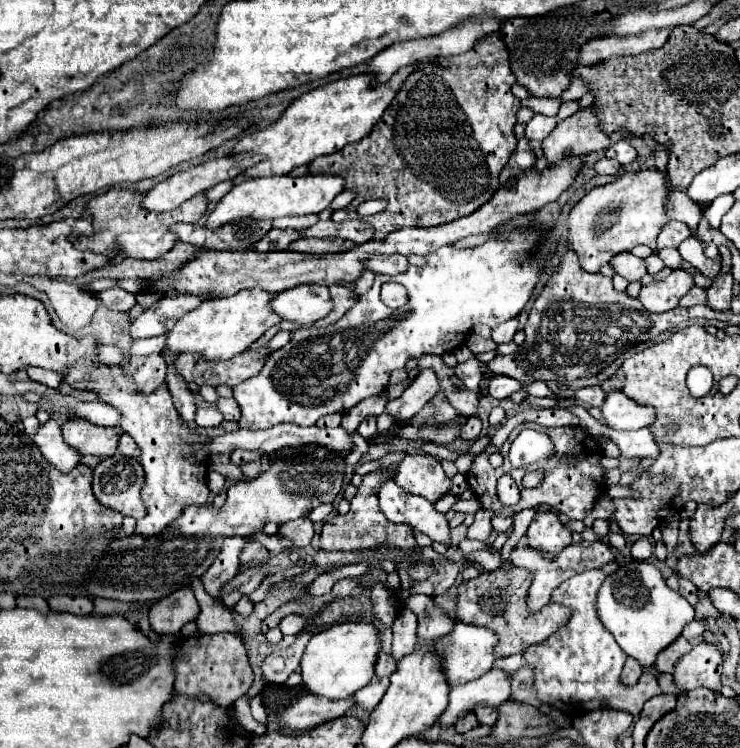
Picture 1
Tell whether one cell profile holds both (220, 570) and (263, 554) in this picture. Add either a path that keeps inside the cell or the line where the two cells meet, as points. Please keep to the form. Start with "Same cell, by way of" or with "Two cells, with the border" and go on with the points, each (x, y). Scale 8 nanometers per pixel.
Two cells, with the border (243, 567), (240, 562), (240, 556), (247, 542)

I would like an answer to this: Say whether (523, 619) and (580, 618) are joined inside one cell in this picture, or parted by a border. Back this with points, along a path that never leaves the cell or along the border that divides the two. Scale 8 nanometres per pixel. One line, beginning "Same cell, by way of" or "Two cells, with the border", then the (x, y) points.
Two cells, with the border (523, 654), (526, 648), (529, 648), (531, 645), (546, 641), (570, 619), (570, 609), (568, 607), (562, 606), (560, 603), (550, 602)

